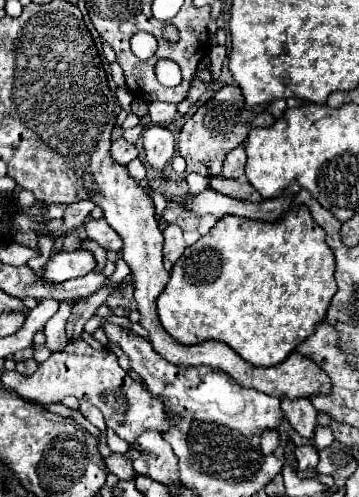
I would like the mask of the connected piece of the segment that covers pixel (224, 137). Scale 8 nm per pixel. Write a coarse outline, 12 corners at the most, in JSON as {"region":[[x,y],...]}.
{"region":[[222,87],[182,127],[184,177],[220,175],[252,127],[276,119]]}

